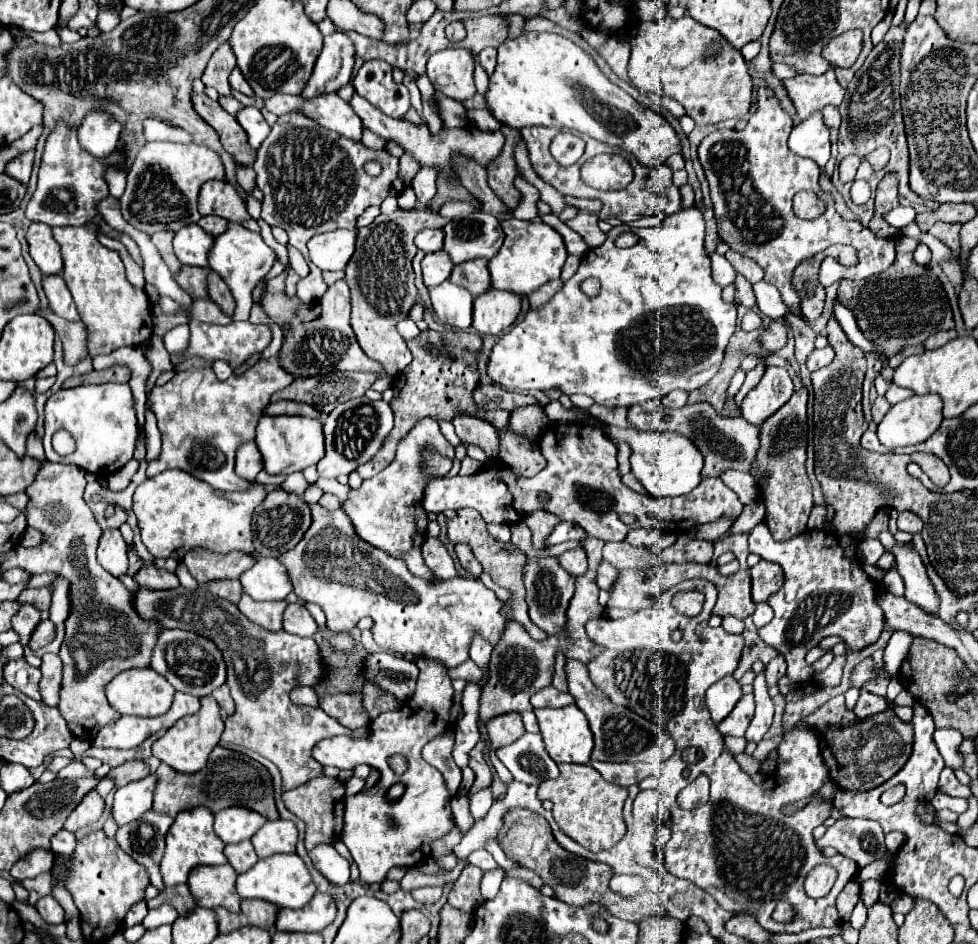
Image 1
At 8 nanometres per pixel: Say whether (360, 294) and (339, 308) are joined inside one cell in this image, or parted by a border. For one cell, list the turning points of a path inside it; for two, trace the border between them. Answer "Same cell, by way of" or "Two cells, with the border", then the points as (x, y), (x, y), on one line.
Two cells, with the border (344, 279), (350, 289), (350, 302), (352, 305), (350, 324), (362, 352), (365, 352), (367, 356)

